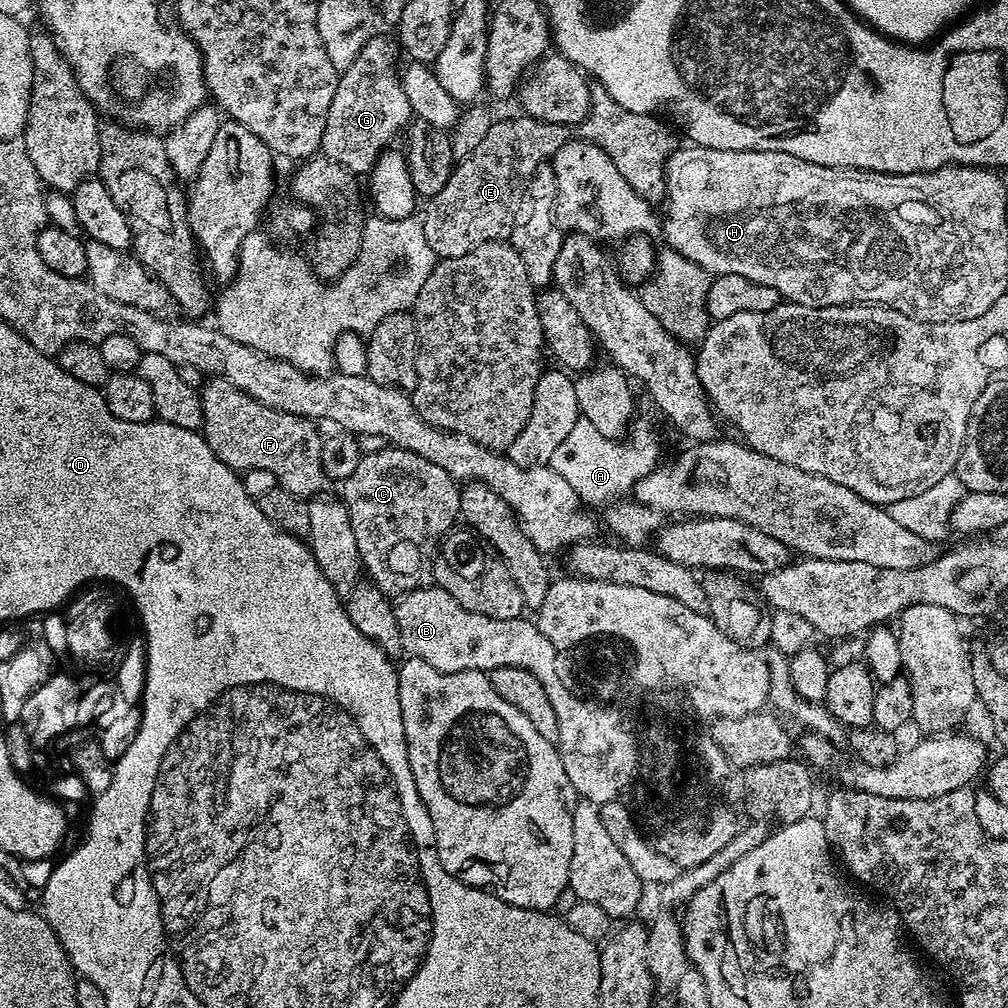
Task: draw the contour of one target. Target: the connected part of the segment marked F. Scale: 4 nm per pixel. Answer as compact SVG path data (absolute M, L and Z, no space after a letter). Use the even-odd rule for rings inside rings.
M219 378L207 381L205 388L199 389L202 402L202 435L204 441L214 450L214 454L226 466L230 466L237 474L254 470L270 470L274 474L277 485L285 488L290 494L301 498L316 498L326 485L326 477L322 468L322 448L325 437L315 423L306 416L295 416L274 410L270 406L262 406L254 398L250 398L242 390L238 390L230 382Z

